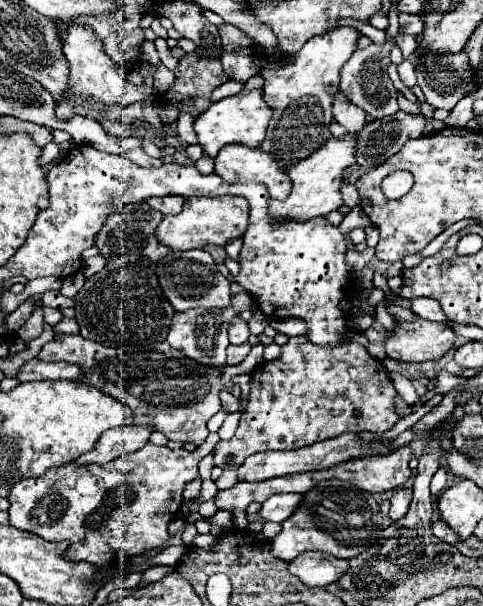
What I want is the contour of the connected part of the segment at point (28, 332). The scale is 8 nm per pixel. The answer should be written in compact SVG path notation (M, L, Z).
M39 307L37 311L33 311L33 315L29 317L29 321L17 331L17 335L25 341L25 343L29 343L31 339L35 339L37 335L41 335L41 331L43 331L43 307Z

